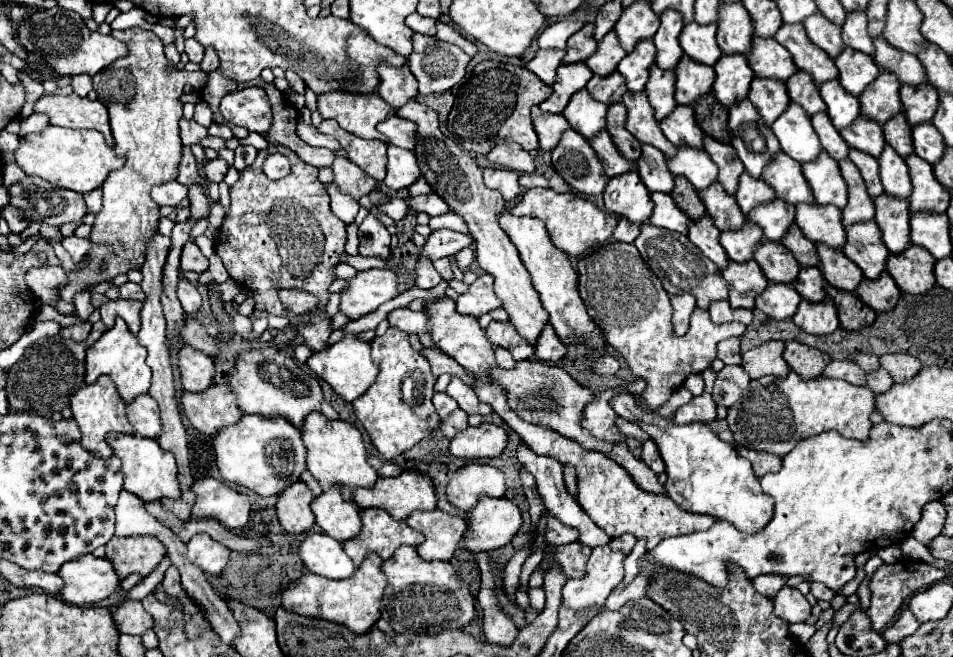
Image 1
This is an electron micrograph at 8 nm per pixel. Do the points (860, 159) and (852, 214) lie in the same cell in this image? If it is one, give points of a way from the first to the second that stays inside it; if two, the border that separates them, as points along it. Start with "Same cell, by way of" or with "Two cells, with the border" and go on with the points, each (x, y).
Two cells, with the border (848, 159), (850, 159), (858, 167), (858, 170), (860, 171), (860, 174), (862, 175), (864, 182), (866, 183), (868, 194), (874, 199)

